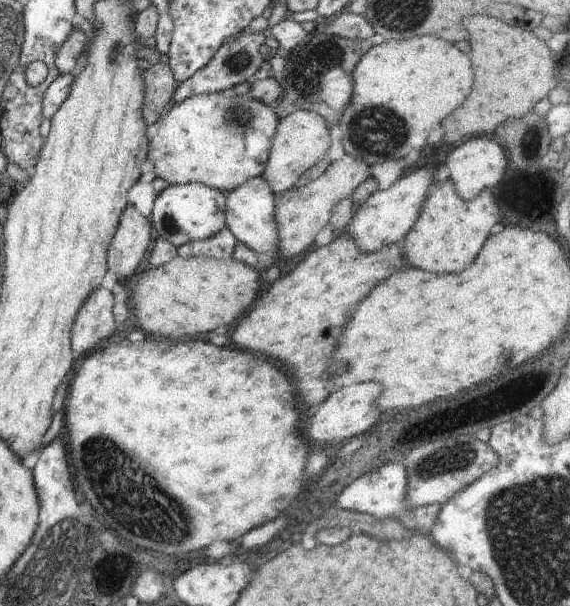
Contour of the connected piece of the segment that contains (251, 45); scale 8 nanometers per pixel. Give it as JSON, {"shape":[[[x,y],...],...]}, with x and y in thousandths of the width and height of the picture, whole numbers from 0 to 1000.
{"shape":[[[430,54],[421,58],[407,69],[393,71],[368,104],[356,114],[351,114],[342,124],[330,127],[326,134],[319,134],[305,155],[302,157],[300,172],[316,170],[319,163],[330,163],[337,157],[351,157],[351,153],[377,153],[411,145],[412,140],[432,135],[458,111],[468,87],[488,79],[489,73],[477,58],[468,61],[463,54]]]}

